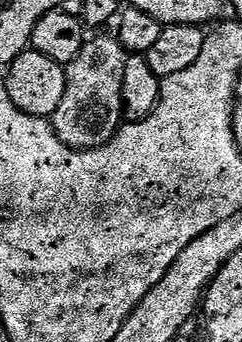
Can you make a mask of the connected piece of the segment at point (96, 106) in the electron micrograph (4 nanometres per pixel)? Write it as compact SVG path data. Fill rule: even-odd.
M112 34L90 38L79 49L79 57L65 67L65 92L51 122L59 141L77 151L101 147L123 126L123 69L130 52Z

